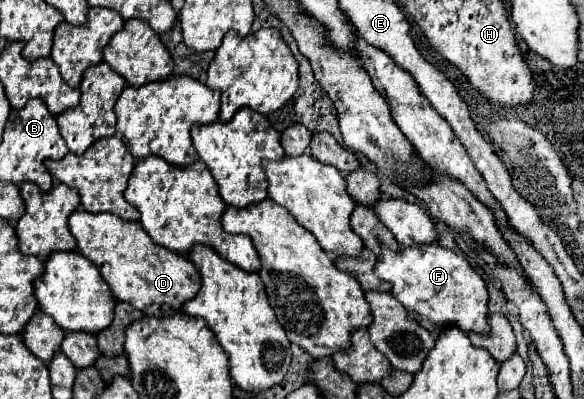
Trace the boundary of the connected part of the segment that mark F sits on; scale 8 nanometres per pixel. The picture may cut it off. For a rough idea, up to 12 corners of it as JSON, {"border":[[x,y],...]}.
{"border":[[439,244],[381,246],[375,274],[419,322],[487,332],[487,286]]}

